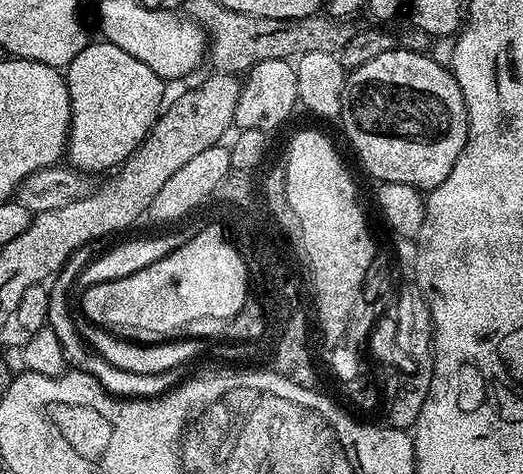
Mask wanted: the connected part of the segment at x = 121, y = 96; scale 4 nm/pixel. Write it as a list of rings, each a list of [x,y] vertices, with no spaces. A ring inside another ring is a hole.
[[[99,43],[87,44],[66,69],[72,115],[66,160],[84,174],[119,169],[148,136],[166,104],[165,81],[146,62],[138,62],[118,46]]]

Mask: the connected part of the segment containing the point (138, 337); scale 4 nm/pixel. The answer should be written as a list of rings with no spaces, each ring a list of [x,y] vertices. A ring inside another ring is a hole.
[[[202,228],[194,231],[192,237],[185,239],[170,254],[150,262],[146,270],[126,274],[114,282],[100,282],[83,289],[80,296],[80,312],[92,324],[114,333],[123,334],[131,341],[142,344],[155,344],[158,338],[172,338],[183,333],[183,328],[196,324],[199,320],[217,322],[224,316],[232,316],[244,300],[244,268],[240,268],[238,253],[232,252],[229,244],[224,244],[220,232],[205,232]]]

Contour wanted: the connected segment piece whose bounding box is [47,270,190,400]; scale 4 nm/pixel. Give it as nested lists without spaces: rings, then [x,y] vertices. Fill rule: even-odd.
[[[68,270],[61,271],[59,275],[51,281],[50,291],[48,294],[48,323],[47,327],[58,334],[58,342],[62,342],[62,350],[66,354],[66,362],[69,369],[85,372],[93,376],[102,387],[111,394],[126,400],[149,400],[155,396],[166,394],[172,388],[177,388],[189,379],[190,372],[187,367],[176,366],[174,369],[164,370],[162,373],[154,374],[134,374],[127,370],[120,370],[112,366],[105,358],[93,352],[85,344],[83,337],[80,336],[76,329],[76,321],[73,319],[74,313],[68,309],[68,287],[74,284],[74,276],[68,273]]]

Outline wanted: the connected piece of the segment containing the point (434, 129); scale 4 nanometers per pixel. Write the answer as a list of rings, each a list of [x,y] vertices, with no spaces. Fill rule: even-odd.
[[[397,46],[394,51],[380,55],[378,58],[366,62],[366,66],[358,66],[351,69],[344,77],[344,89],[342,90],[342,110],[340,111],[339,123],[344,123],[344,132],[352,143],[358,159],[364,163],[364,168],[373,176],[373,181],[389,184],[390,182],[402,182],[406,186],[414,186],[421,190],[431,190],[446,182],[446,174],[454,170],[454,162],[458,162],[458,154],[462,154],[462,146],[466,146],[468,137],[468,107],[464,105],[462,90],[458,82],[452,77],[451,71],[444,68],[436,60],[431,60],[431,55],[409,50],[403,46]]]

